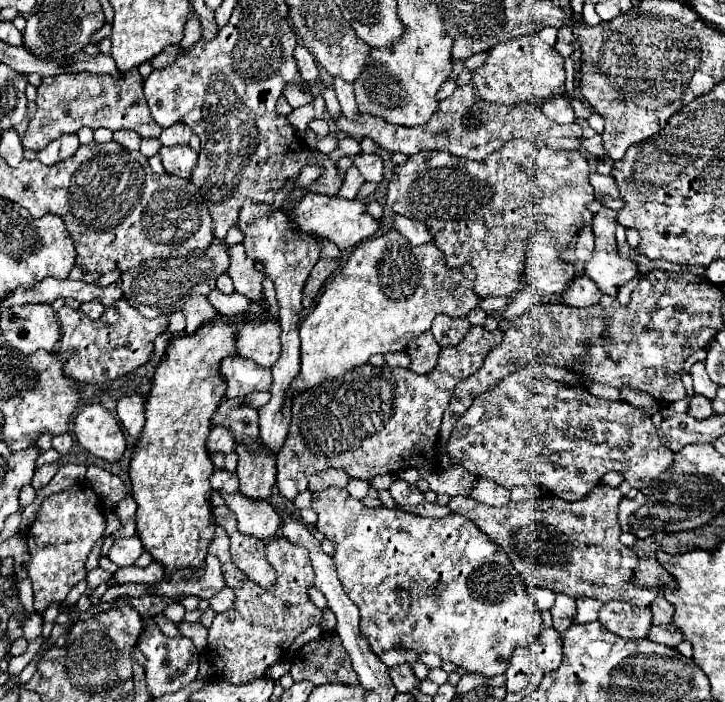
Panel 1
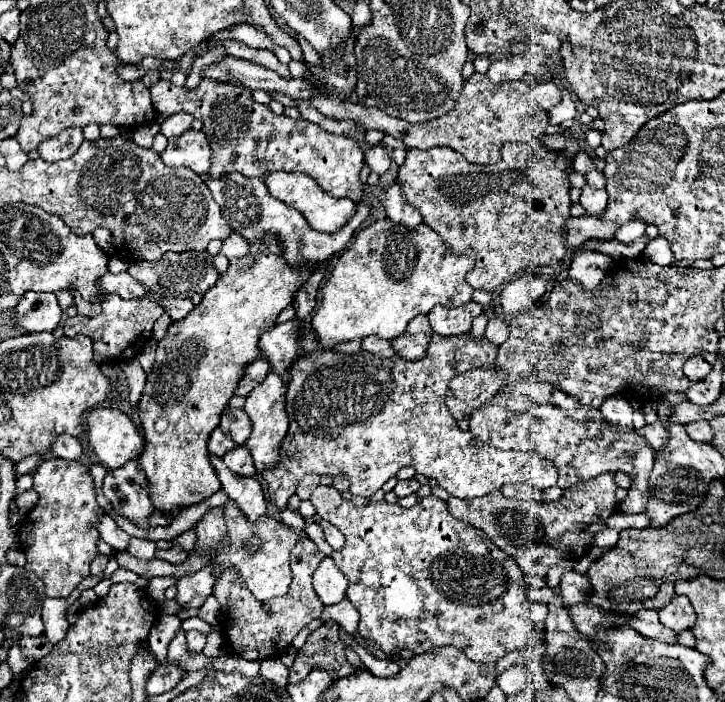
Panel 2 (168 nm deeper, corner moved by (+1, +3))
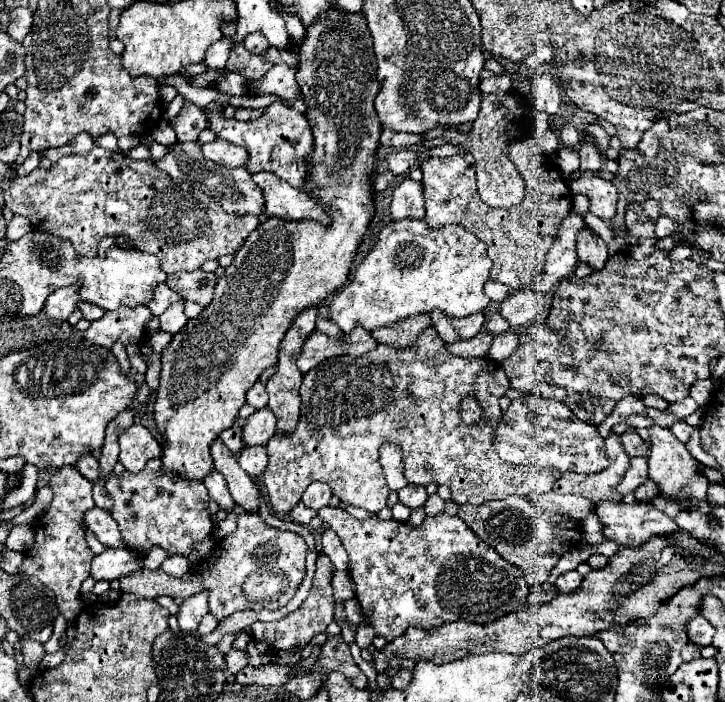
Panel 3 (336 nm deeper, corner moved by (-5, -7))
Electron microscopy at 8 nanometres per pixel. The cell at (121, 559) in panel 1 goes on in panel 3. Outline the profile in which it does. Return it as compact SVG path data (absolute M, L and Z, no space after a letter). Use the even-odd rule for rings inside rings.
M92 508L84 514L88 528L98 536L98 540L106 546L106 548L120 548L122 544L122 536L118 532L118 524L116 520L110 516L108 510L102 508Z

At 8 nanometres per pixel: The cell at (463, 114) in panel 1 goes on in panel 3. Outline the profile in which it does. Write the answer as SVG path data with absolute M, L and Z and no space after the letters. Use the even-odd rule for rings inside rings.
M500 92L500 94L482 94L480 114L470 132L444 132L444 136L452 144L462 144L470 148L470 154L476 158L476 176L478 176L478 192L482 200L496 208L516 206L524 198L524 180L518 174L516 166L504 156L504 148L526 134L524 122L524 106L520 96L514 92Z

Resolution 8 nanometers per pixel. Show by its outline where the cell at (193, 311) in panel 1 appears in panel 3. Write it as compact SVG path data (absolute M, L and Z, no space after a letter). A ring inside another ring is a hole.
M184 302L180 304L172 304L162 316L160 316L160 330L168 332L168 334L176 334L180 332L180 328L186 324L186 314L184 314Z

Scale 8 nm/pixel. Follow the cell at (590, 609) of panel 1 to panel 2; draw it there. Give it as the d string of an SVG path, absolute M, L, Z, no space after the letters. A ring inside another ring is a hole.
M568 570L560 578L560 590L564 594L564 600L570 604L588 604L588 598L592 594L588 578L576 574L574 570Z

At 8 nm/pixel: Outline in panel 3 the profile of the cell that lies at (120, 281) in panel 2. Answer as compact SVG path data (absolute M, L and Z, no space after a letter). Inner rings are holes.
M158 284L154 292L154 300L152 304L148 304L148 308L154 316L162 316L168 310L168 306L174 302L182 302L182 296L176 290L172 290L168 284Z

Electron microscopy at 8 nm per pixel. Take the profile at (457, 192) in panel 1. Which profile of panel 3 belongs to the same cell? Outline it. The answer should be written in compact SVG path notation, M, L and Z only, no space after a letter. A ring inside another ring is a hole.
M532 138L514 140L508 146L508 152L518 152L516 166L526 182L524 200L512 208L492 208L480 200L472 154L430 158L424 160L420 168L424 172L422 186L426 200L426 224L430 228L440 228L444 224L462 224L472 234L480 236L488 244L488 256L494 262L490 280L506 284L510 296L519 290L531 290L526 284L532 282L532 276L542 270L546 254L558 236L560 224L572 210L572 192L560 168L536 152Z

